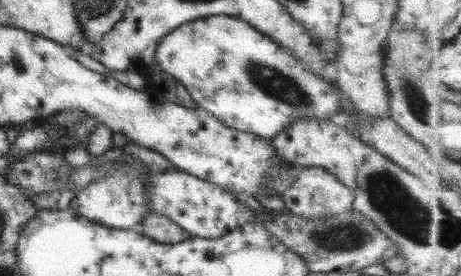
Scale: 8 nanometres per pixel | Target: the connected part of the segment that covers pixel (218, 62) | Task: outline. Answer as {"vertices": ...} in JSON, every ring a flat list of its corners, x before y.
{"vertices":[[203,16,164,35,156,47,153,63,186,88,196,107,212,113,228,127,269,140,276,139,282,130,298,118,330,118,331,115,340,113,342,91,338,83,330,83,314,75,304,63,294,59,287,50,269,38,256,31,252,24,236,16]]}

